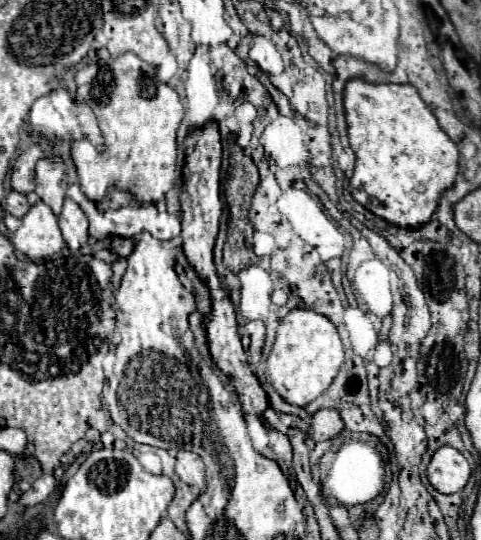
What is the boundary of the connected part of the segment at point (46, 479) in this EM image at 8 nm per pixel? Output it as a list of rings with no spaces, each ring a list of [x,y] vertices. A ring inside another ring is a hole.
[[[41,475],[39,479],[33,481],[31,489],[21,495],[19,503],[25,505],[25,507],[39,505],[39,503],[43,503],[53,493],[53,489],[55,489],[55,477],[53,475]]]

